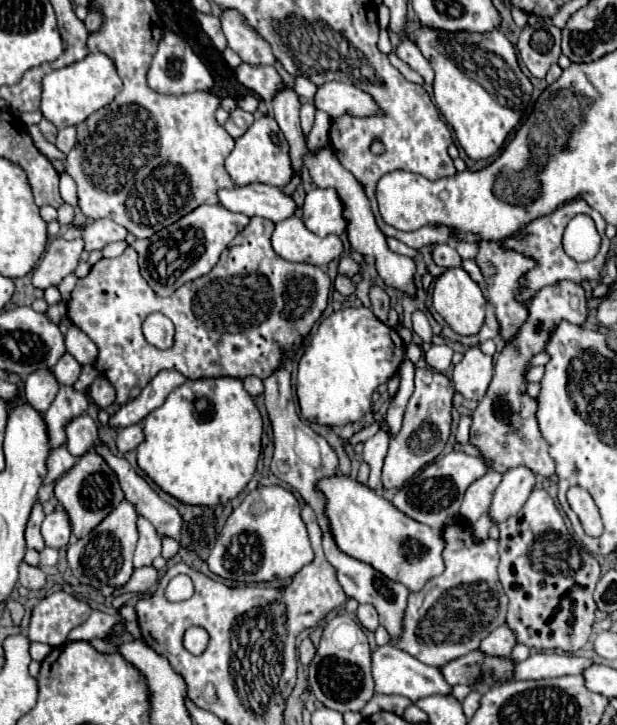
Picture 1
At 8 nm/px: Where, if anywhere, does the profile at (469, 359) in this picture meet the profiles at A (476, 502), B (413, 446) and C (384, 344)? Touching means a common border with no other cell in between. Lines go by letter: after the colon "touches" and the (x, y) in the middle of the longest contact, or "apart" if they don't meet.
A: apart
B: touches (453, 387)
C: apart

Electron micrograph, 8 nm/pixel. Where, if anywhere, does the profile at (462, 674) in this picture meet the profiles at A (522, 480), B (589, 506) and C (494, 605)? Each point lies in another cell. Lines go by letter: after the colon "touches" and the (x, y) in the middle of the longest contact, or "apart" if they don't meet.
A: apart
B: apart
C: touches (458, 656)

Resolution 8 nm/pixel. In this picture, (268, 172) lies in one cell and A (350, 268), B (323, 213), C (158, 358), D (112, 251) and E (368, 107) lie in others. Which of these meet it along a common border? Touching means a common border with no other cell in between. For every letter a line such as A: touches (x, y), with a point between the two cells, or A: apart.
A: apart
B: apart
C: apart
D: apart
E: apart

